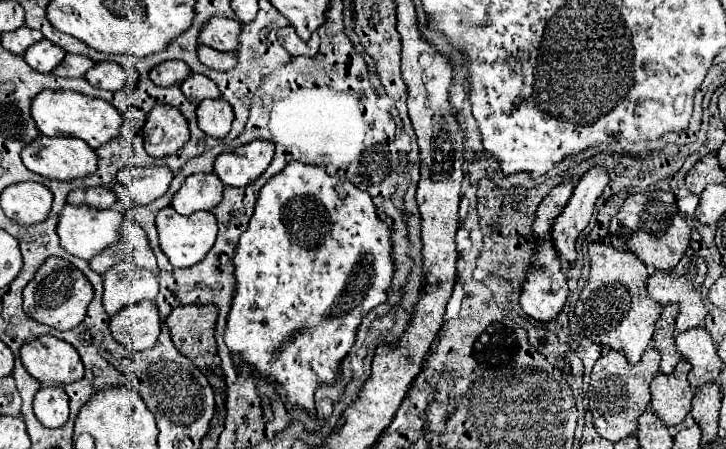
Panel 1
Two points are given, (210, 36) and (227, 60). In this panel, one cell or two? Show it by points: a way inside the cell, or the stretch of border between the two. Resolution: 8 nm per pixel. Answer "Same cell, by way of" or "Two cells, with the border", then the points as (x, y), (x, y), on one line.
Two cells, with the border (199, 43), (204, 44), (209, 48), (213, 48), (213, 50), (218, 50), (219, 52), (234, 53)

